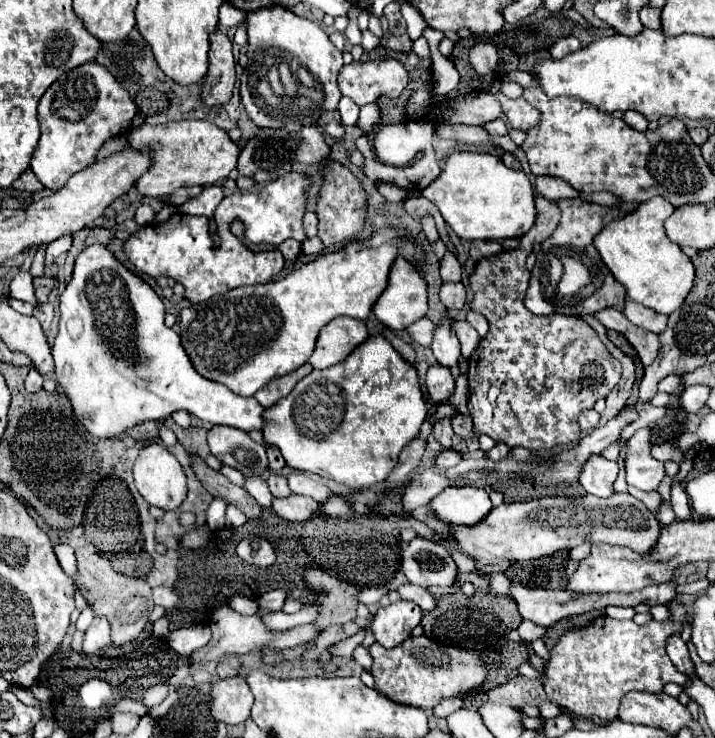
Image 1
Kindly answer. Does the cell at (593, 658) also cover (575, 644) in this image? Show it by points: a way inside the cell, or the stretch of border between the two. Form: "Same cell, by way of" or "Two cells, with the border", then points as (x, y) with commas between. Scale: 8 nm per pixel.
Same cell, by way of (586, 650)

